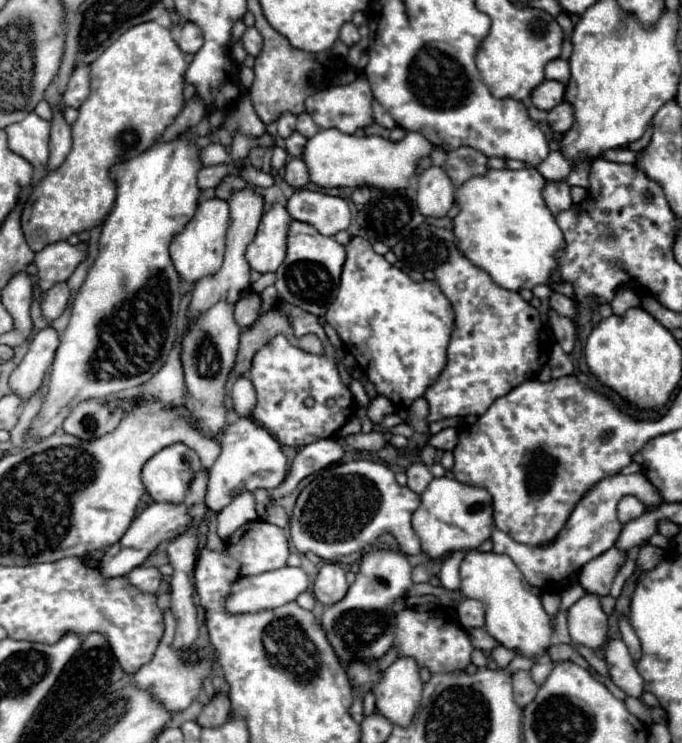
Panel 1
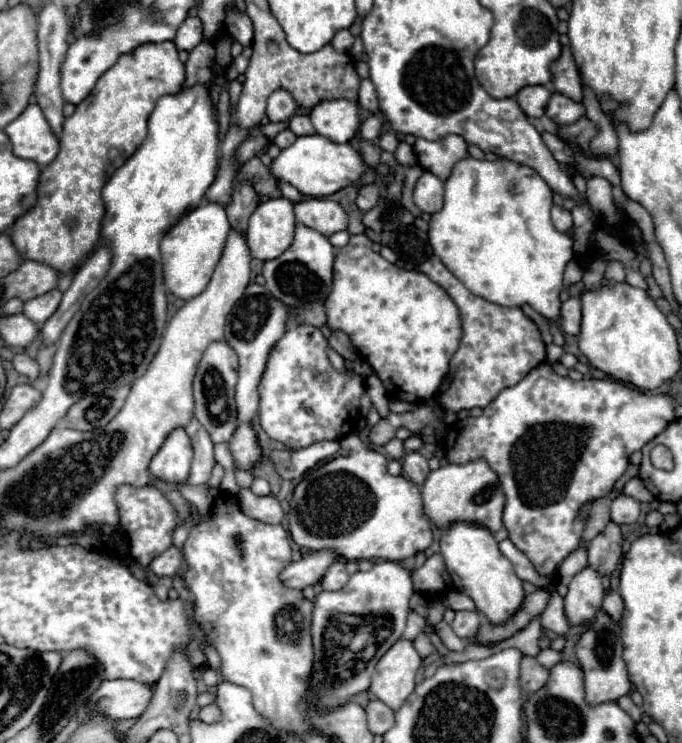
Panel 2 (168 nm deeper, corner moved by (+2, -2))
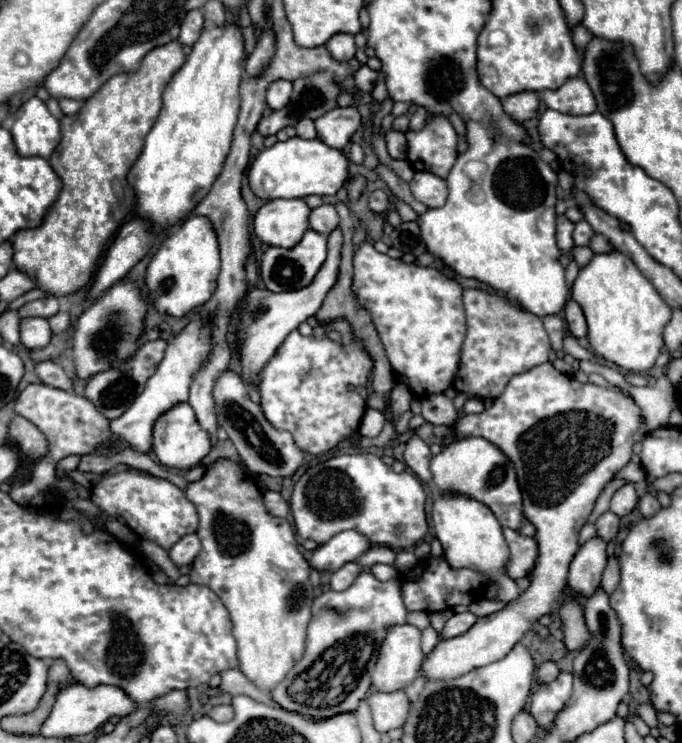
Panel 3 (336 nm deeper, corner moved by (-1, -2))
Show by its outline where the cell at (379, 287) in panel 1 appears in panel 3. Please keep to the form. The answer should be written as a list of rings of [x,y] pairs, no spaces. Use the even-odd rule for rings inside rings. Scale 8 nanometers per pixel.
[[[364,242],[354,254],[352,288],[360,304],[372,314],[392,370],[408,378],[412,394],[424,398],[444,392],[456,376],[458,352],[466,334],[462,286],[434,266],[406,264],[388,254],[380,254],[372,244]],[[452,306],[458,306],[460,320],[454,320]]]

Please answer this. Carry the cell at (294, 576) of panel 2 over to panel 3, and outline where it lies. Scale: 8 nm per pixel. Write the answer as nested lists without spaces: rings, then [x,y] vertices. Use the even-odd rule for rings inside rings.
[[[344,530],[312,552],[310,566],[318,568],[320,572],[334,572],[346,562],[360,558],[370,548],[372,544],[364,534],[356,530]]]

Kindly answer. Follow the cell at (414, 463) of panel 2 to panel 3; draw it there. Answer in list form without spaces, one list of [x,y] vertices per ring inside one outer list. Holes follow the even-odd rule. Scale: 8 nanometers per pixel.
[[[414,432],[414,434],[410,436],[410,440],[406,442],[404,462],[406,462],[406,466],[408,466],[414,474],[418,474],[426,484],[432,482],[430,460],[432,460],[432,454],[430,454],[428,444]]]

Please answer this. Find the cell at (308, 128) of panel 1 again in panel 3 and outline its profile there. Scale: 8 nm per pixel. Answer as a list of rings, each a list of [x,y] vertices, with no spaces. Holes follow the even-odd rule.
[[[304,118],[304,120],[298,120],[298,124],[294,126],[298,136],[300,138],[316,138],[316,130],[314,130],[314,120],[310,118]]]

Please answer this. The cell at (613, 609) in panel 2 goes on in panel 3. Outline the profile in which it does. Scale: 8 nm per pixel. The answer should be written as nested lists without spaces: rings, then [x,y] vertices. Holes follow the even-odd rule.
[[[610,556],[606,568],[604,568],[604,574],[602,574],[602,588],[610,594],[620,582],[620,566],[618,566],[618,558],[616,556]]]

